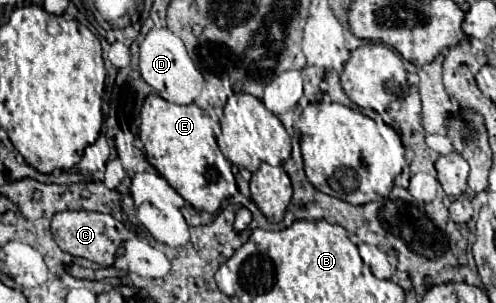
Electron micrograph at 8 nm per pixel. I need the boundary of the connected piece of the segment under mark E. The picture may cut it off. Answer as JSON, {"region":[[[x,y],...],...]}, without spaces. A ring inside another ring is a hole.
{"region":[[[157,94],[145,98],[141,108],[141,142],[149,164],[197,210],[215,214],[221,202],[229,196],[227,182],[233,180],[231,162],[221,154],[217,136],[218,126],[211,126],[211,118],[197,104],[171,104]]]}

